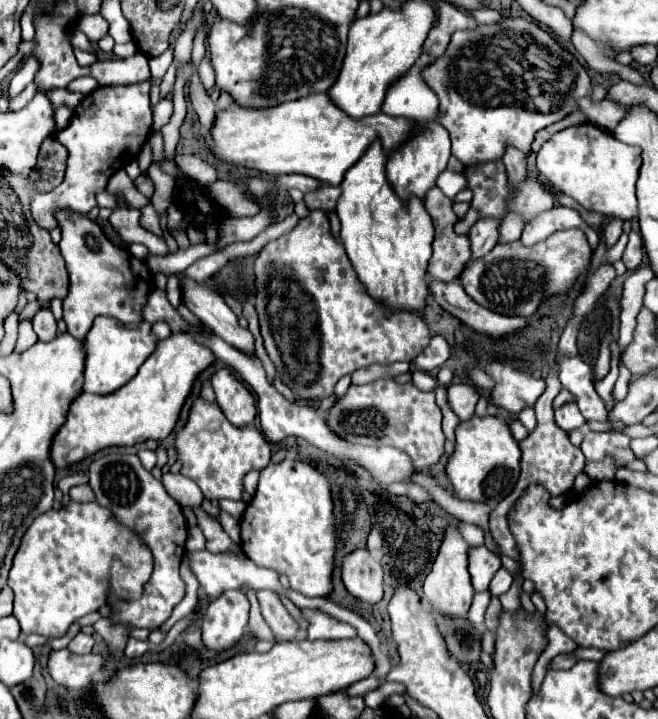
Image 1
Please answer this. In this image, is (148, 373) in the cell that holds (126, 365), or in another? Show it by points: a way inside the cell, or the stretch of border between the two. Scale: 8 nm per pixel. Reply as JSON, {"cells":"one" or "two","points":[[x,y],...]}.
{"cells":"two","points":[[82,392],[107,395],[126,385],[136,375],[144,361],[157,349],[159,340]]}

